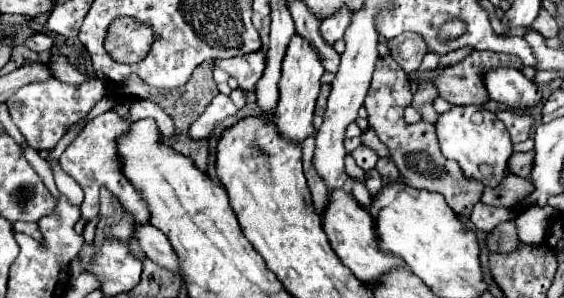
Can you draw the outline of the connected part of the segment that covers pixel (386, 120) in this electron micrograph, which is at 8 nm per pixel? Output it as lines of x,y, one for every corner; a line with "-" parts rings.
381,57
375,63
373,81
369,87
369,93
365,97
365,109
369,113
367,121
375,135
381,139
381,143
387,145
399,173
405,177
405,185
411,185
413,189
427,189
433,193
441,193
447,201
447,205
463,219
467,221
473,205
479,203
483,195
483,185
479,181
471,181
463,175
459,165
455,161
449,161
443,157
435,133
435,125
419,121
419,123
405,123
403,109
411,105
411,91
409,91
409,77
407,73
391,59

